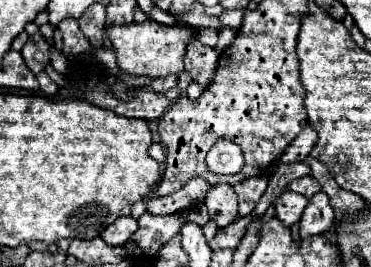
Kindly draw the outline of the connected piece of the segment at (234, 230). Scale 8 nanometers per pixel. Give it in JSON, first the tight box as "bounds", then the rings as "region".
{"bounds":[209,214,253,250],"region":[[[253,214],[245,216],[245,218],[237,218],[233,224],[225,226],[225,228],[219,228],[217,236],[209,242],[211,248],[231,248],[235,250],[241,242],[241,238],[245,236],[247,232],[247,226],[253,222]]]}

